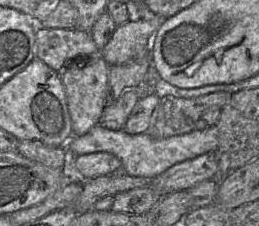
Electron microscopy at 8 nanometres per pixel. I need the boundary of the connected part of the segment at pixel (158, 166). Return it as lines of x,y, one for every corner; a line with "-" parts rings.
98,124
84,135
73,135
67,142
66,149
70,161
78,155
108,152
119,158
125,174
154,178
177,163
216,150
218,143
218,129
215,125
203,130
194,129
182,135
156,139
146,133
129,134
124,129
110,130

